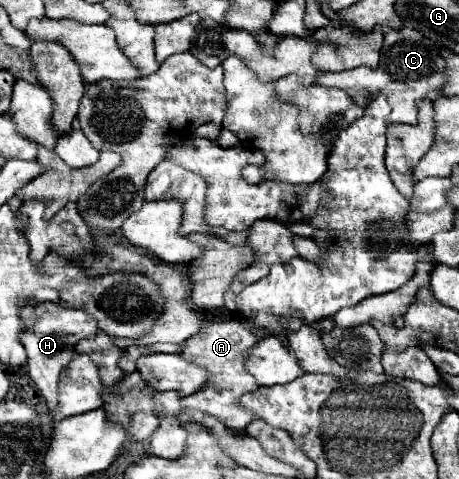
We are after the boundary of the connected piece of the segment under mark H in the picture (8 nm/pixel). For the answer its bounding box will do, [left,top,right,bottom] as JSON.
[20,302,98,414]

